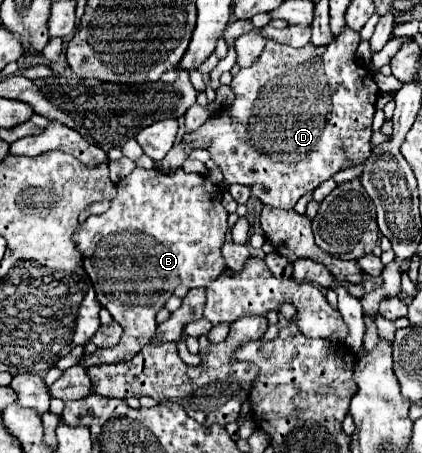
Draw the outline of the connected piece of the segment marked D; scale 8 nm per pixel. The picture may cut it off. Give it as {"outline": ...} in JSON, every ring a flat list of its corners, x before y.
{"outline":[[347,25,343,27,343,31,339,35,333,35,331,43,323,45,323,47,315,47,313,43,301,47,301,49,295,49,291,45,281,45,279,41,273,41,273,39,267,39,267,45,263,49,263,53,255,59,255,63,251,67,243,67,239,69,239,73,235,75,233,83,231,83,231,89,235,93,235,99,233,103,221,111,219,115,213,115,209,117,201,129,193,131,193,133,185,133,183,135,183,143,191,143,195,139,201,139,201,137,209,137,211,143,207,147,207,151,211,153,211,159,223,169,225,173,225,181,227,183,241,183,241,185,247,185,251,187,251,195,257,197,259,201,263,201,265,205,269,207,281,207,281,209,293,209,295,203,299,201,299,197,303,197,307,191,313,191,315,187,319,187,323,181,327,181,329,177,333,177,333,173,341,171,343,169,343,161,349,159,353,165,365,161,371,153,371,121,373,121,373,113,375,113,375,101,377,101,377,95,379,95,379,87,377,83,373,81,373,75,369,73,367,67,359,65,357,59,355,59,355,51,357,51,357,45,361,41,361,35,359,31,353,31,349,29]]}

